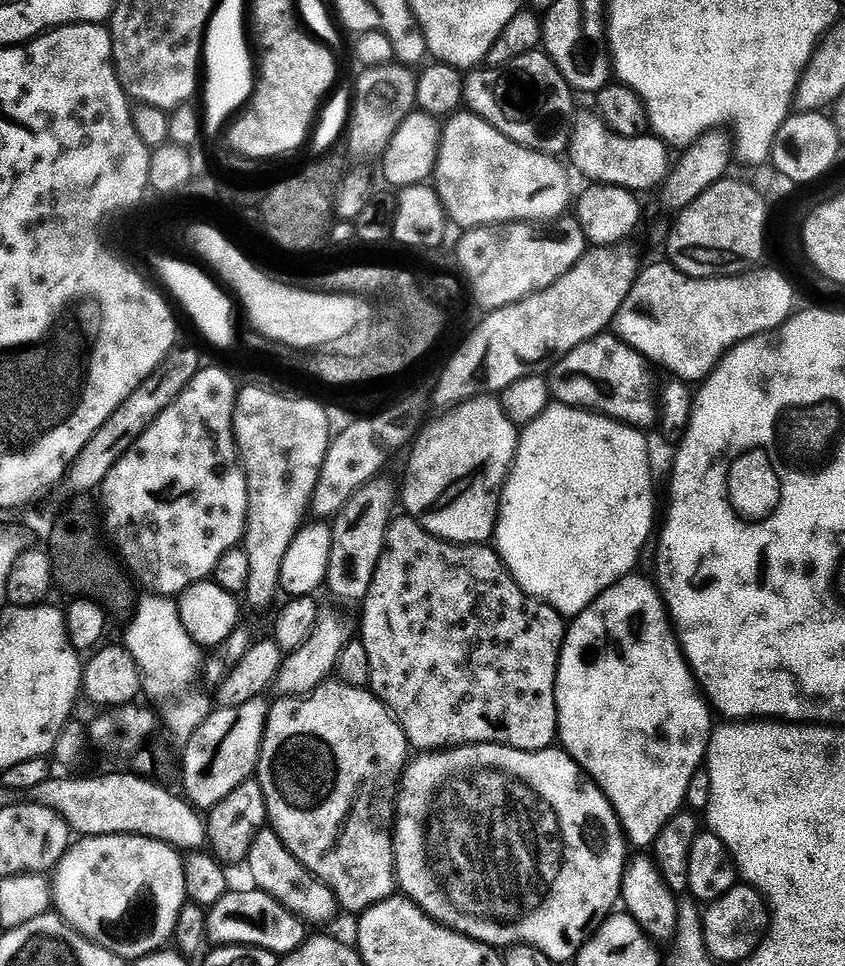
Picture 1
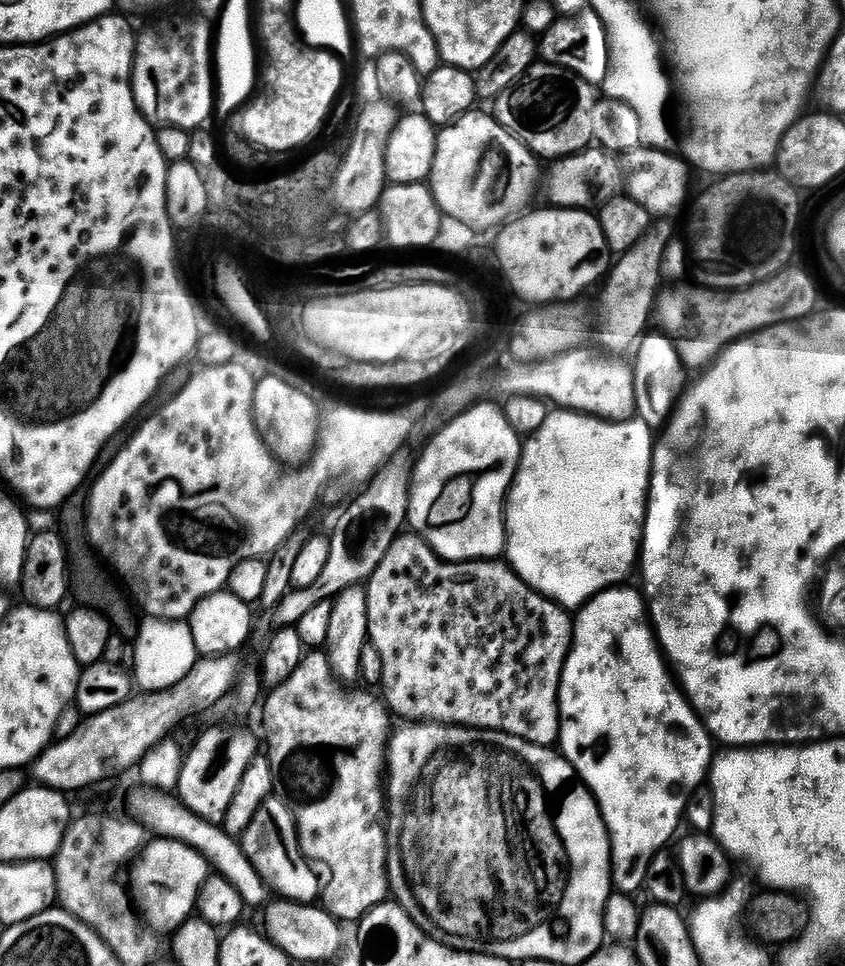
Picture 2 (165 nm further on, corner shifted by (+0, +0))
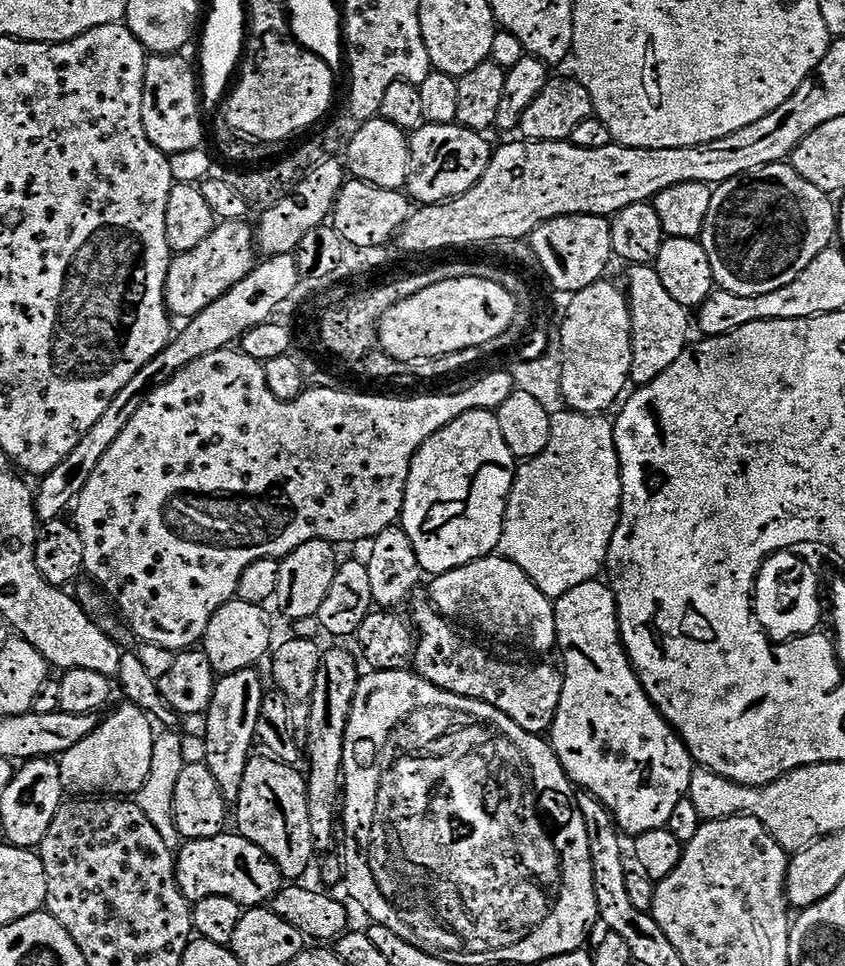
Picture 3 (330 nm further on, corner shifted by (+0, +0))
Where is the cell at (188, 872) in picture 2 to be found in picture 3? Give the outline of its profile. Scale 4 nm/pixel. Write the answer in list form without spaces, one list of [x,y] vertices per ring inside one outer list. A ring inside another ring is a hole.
[[[221,834],[205,840],[187,841],[176,856],[176,881],[190,902],[225,896],[238,902],[241,909],[267,905],[282,887],[278,866],[254,842],[239,834]]]

